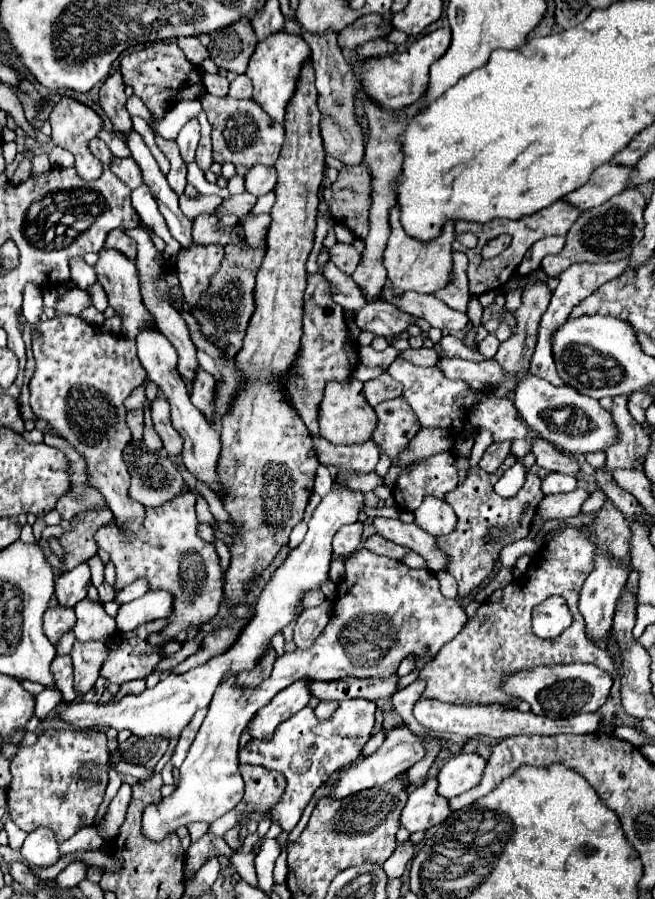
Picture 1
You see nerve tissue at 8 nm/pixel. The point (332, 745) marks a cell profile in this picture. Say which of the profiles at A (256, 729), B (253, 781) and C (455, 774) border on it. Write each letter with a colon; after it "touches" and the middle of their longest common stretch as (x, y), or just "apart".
A: touches (278, 726)
B: touches (270, 770)
C: apart

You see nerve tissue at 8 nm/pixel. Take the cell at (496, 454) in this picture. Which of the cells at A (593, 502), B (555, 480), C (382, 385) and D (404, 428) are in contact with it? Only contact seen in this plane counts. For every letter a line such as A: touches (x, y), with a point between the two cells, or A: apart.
A: apart
B: apart
C: apart
D: apart

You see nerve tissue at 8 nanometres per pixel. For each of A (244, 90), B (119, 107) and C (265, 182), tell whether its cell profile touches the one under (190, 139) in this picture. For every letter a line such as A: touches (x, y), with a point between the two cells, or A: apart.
A: apart
B: apart
C: apart

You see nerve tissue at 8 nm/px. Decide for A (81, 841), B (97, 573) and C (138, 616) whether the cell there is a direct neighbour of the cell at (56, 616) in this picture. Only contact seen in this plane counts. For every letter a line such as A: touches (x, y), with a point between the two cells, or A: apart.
A: apart
B: apart
C: apart

